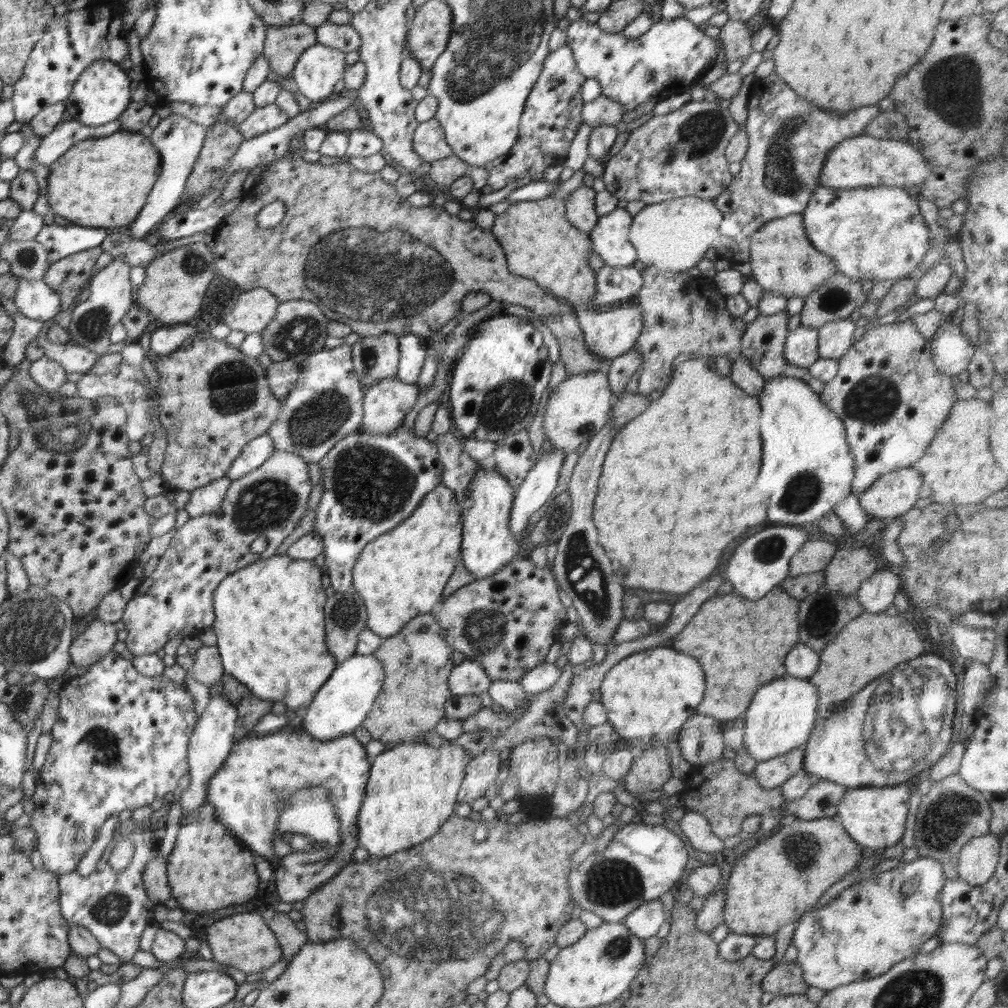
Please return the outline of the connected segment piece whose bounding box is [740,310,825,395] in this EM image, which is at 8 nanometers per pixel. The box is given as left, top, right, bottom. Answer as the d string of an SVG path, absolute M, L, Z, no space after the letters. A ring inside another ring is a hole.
M784 310L770 316L759 315L753 322L748 323L741 338L741 354L750 360L751 367L756 369L766 380L776 377L792 377L805 382L820 395L825 383L813 377L807 368L791 365L784 358L784 343L790 331L787 327L788 319L789 314Z

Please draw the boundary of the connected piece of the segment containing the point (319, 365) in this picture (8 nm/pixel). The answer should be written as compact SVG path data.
M351 345L322 349L300 363L300 376L282 403L282 412L267 432L278 450L293 452L306 463L319 463L340 440L360 430L363 386L354 370Z

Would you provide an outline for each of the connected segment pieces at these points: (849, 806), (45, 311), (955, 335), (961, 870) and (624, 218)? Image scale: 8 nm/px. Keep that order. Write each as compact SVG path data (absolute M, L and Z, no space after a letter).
M905 779L897 785L886 785L884 788L849 789L841 796L835 818L859 845L881 852L886 846L896 844L904 836L910 794Z
M17 277L13 302L18 312L26 318L46 321L62 311L59 296L60 294L56 294L43 279L28 280Z
M952 321L940 326L928 344L936 368L954 377L967 370L976 348L976 344Z
M982 835L969 840L958 855L955 870L958 877L968 882L972 888L985 884L996 870L1000 856L1000 837Z
M622 208L599 216L596 226L589 232L592 248L606 265L625 267L637 260L637 250L629 239L633 216Z

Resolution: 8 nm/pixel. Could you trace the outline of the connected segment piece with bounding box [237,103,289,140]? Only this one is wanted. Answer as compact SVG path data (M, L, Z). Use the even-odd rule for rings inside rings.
M272 103L262 108L255 108L254 112L237 125L237 129L243 134L244 140L250 140L282 126L288 119L288 115L276 103Z

